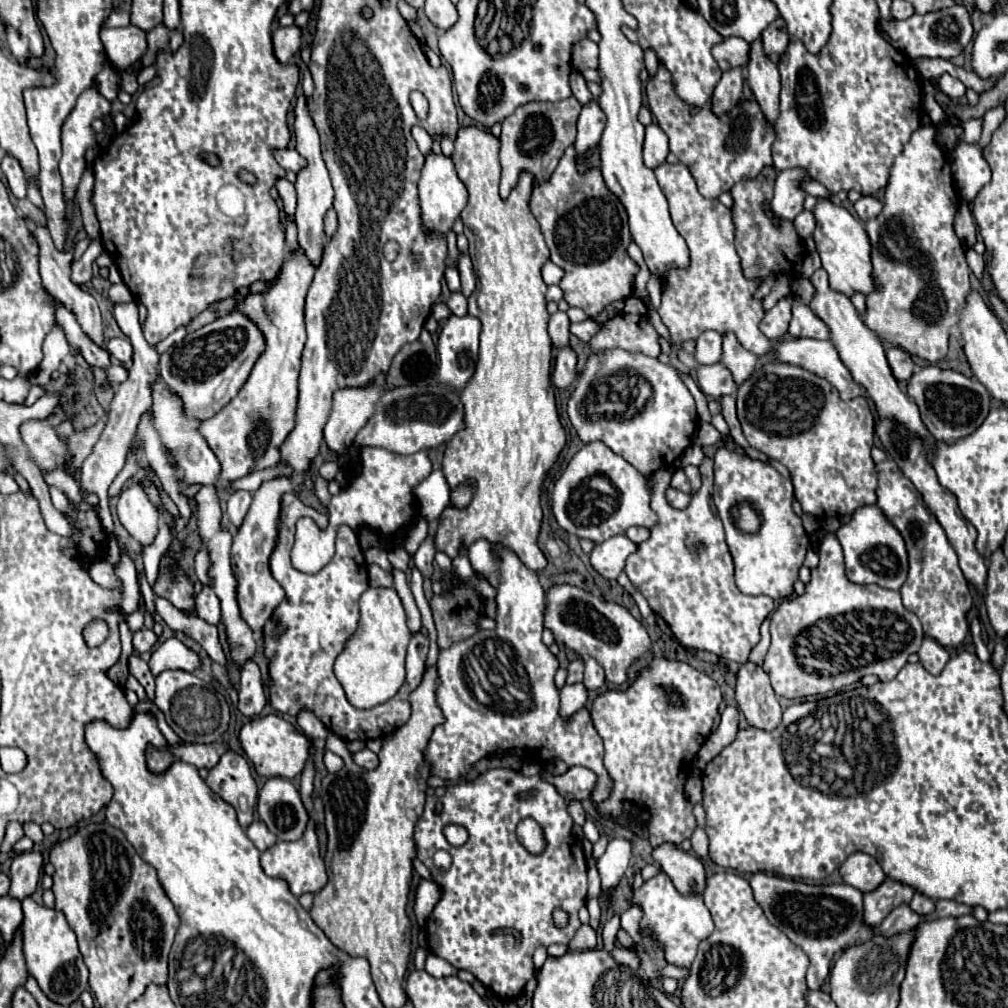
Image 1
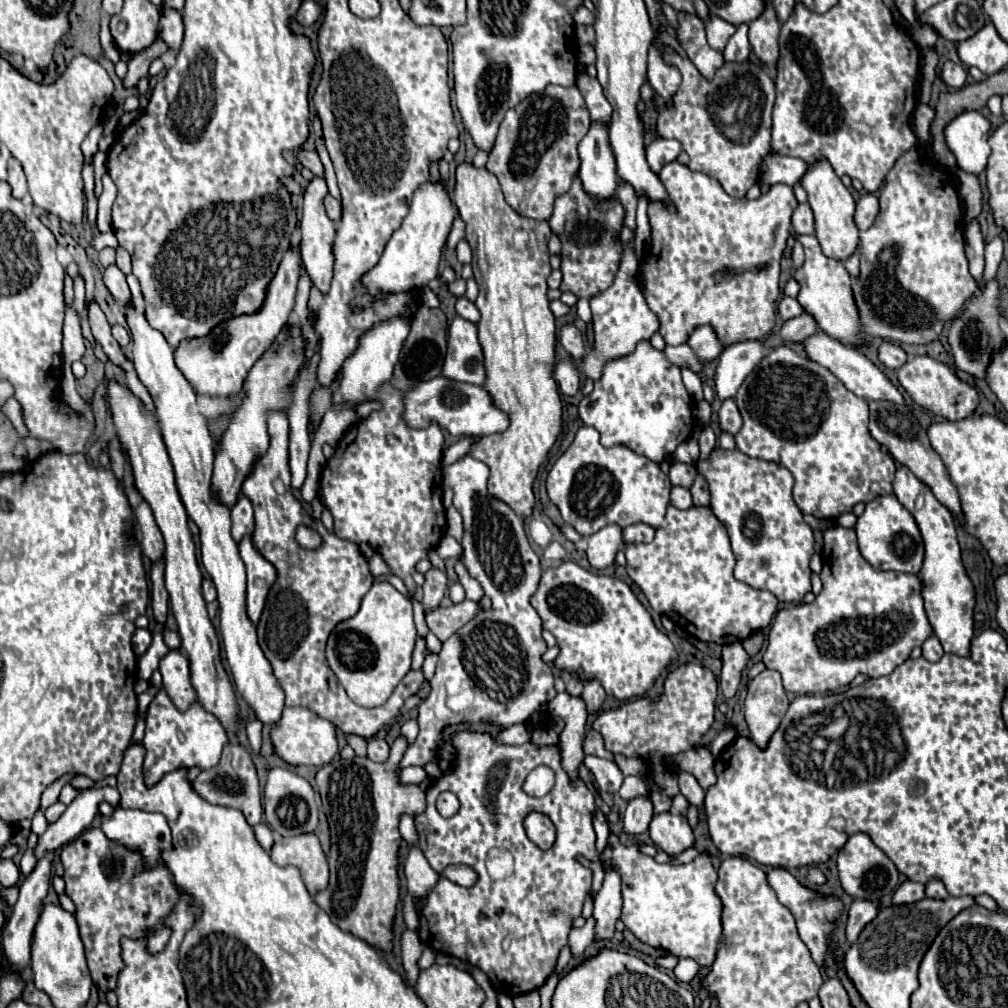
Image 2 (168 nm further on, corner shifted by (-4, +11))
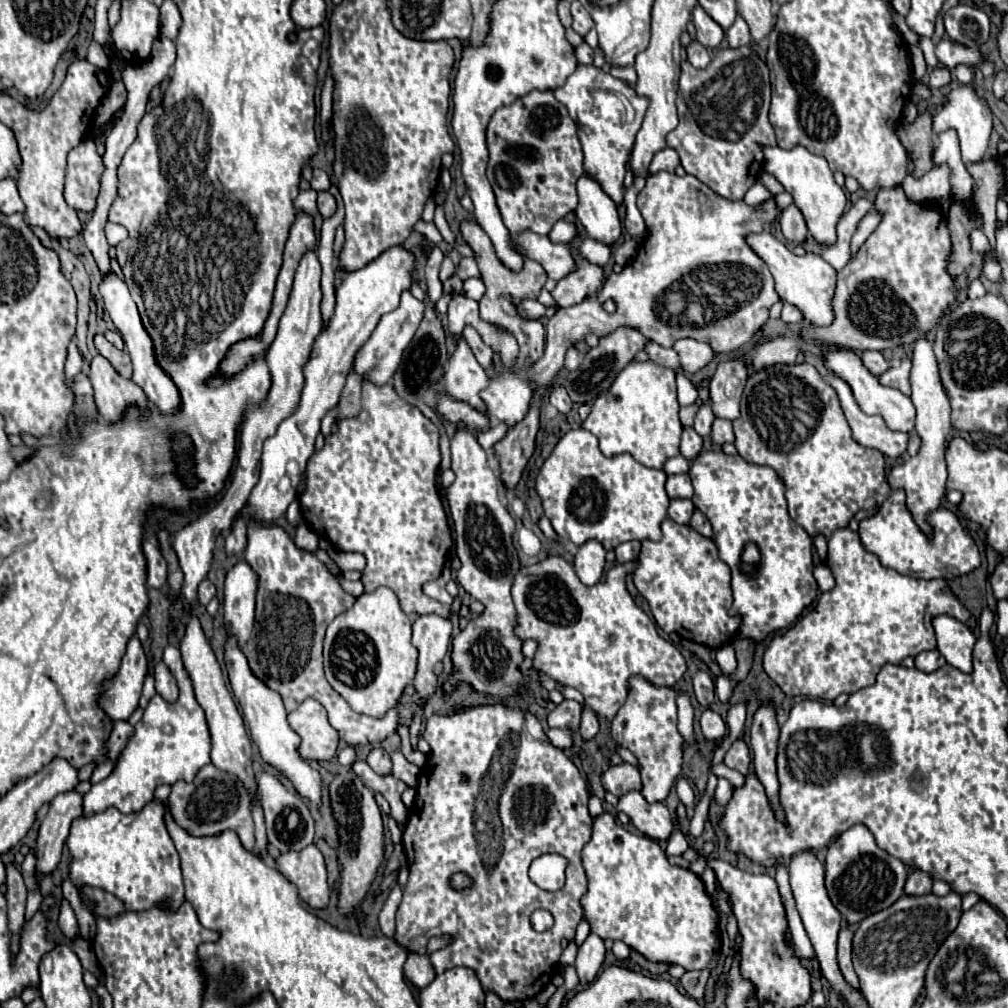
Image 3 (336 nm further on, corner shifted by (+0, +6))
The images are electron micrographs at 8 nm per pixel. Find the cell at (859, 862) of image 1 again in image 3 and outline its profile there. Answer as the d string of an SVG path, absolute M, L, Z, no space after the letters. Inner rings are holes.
M853 825L829 845L825 861L825 887L849 925L891 907L903 895L905 879L907 867L897 857L891 857L887 851L879 849L871 831L863 825Z

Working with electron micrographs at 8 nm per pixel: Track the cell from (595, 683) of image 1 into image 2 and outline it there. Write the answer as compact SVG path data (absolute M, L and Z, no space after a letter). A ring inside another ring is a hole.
M587 680L583 688L583 700L587 706L587 714L597 714L603 700L605 700L605 690L597 680Z

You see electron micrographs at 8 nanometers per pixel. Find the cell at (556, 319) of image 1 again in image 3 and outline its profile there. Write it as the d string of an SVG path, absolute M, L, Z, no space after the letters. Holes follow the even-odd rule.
M569 347L569 349L567 349L567 355L565 355L565 367L567 367L569 371L577 369L577 367L581 365L583 357L585 357L585 355L583 355L581 351L577 351L575 347Z

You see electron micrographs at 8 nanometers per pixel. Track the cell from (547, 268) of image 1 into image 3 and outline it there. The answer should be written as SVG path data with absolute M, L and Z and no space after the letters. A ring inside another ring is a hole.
M557 221L553 225L553 229L549 231L549 239L553 243L567 243L567 241L571 241L571 237L575 237L575 227L565 221Z

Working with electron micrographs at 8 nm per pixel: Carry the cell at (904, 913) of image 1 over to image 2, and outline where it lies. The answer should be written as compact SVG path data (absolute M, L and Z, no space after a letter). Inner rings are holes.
M905 880L893 894L893 904L911 904L925 898L925 884Z

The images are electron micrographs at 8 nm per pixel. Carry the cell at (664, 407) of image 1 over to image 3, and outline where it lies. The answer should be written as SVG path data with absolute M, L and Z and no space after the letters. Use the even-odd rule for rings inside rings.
M631 361L615 377L609 391L595 399L589 417L581 427L599 439L599 449L605 457L629 453L641 465L661 469L669 457L679 455L683 431L679 421L675 373L653 361Z

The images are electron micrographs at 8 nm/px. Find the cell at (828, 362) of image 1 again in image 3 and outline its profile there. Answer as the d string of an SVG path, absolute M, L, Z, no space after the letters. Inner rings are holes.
M851 349L827 351L827 353L821 355L821 359L823 359L823 365L827 367L827 371L831 371L833 375L837 375L839 379L843 379L843 381L851 387L857 405L859 405L865 413L869 413L869 415L881 415L881 417L887 421L887 425L889 425L891 429L895 429L895 431L913 431L913 427L915 427L915 407L913 407L911 399L905 397L903 393L899 393L899 391L893 389L893 387L881 385L881 383L879 383L879 377L877 377L875 373L871 373L871 371L863 365L861 357L859 357L855 351L851 351Z

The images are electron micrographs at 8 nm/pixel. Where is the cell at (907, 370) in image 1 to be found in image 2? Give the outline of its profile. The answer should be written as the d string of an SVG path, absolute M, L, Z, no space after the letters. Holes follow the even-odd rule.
M883 342L881 346L879 346L879 360L887 366L887 368L891 368L891 370L897 370L897 368L901 368L903 364L905 364L905 360L907 360L907 354L897 346L897 344L891 344L891 342Z

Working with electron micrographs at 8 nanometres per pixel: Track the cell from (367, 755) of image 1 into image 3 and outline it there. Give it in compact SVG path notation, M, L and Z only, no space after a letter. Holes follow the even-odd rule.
M371 749L369 755L367 755L367 763L379 775L389 775L391 773L391 757L385 749Z

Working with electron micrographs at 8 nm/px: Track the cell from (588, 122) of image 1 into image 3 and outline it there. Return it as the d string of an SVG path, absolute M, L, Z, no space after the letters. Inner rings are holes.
M581 175L577 181L577 195L579 205L575 213L587 235L609 245L615 243L621 237L621 219L617 215L615 203L611 197L607 197L607 193L603 193L599 181L589 175Z

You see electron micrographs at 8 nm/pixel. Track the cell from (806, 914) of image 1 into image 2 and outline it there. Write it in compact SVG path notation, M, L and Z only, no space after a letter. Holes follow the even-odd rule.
M775 868L775 870L769 870L767 872L767 880L769 880L769 886L777 892L777 898L783 906L787 906L791 910L791 914L795 916L797 920L797 928L799 928L799 936L801 940L807 944L813 960L821 966L823 960L825 960L825 952L827 952L827 938L829 938L829 932L835 928L835 918L841 914L841 900L839 898L821 898L817 892L801 886L787 870L783 868Z

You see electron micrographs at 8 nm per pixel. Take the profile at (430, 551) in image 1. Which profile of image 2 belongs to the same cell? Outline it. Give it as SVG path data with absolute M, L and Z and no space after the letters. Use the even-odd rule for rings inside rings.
M437 568L429 570L425 574L425 584L423 584L423 612L431 612L435 608L441 606L445 592L447 592L447 578L443 572L439 572Z

